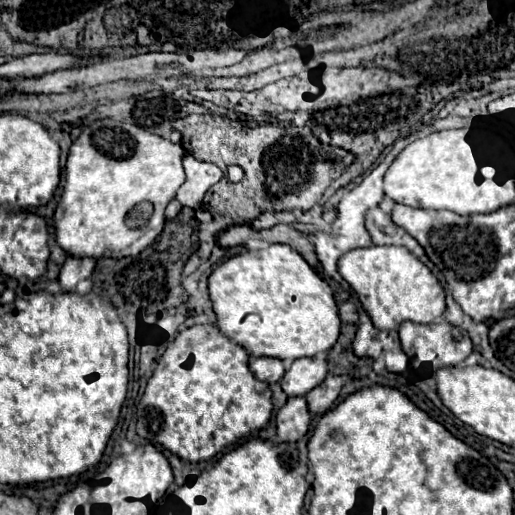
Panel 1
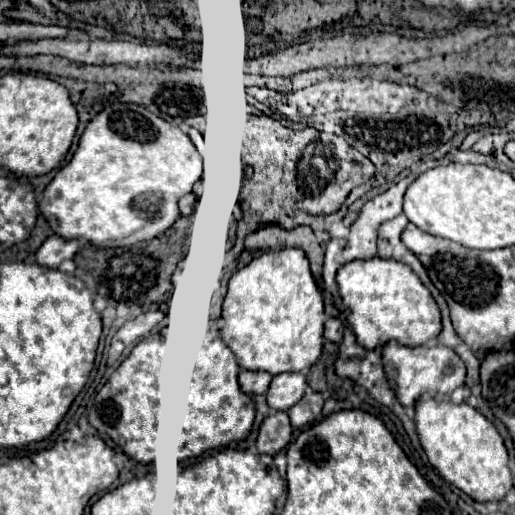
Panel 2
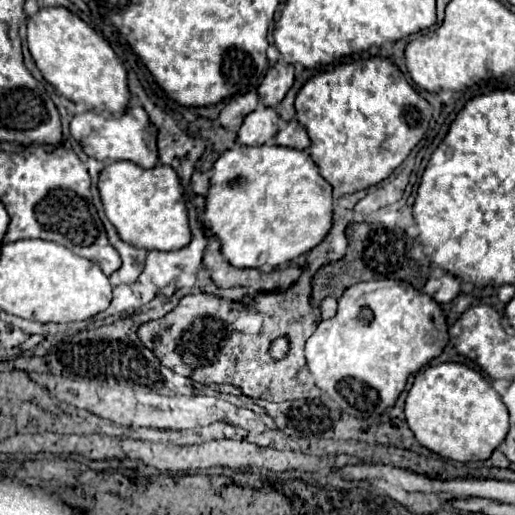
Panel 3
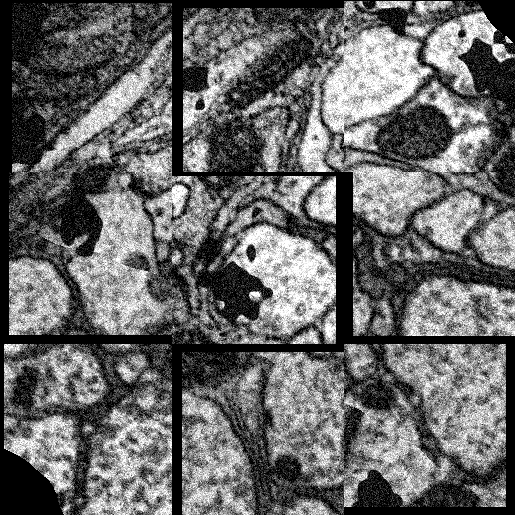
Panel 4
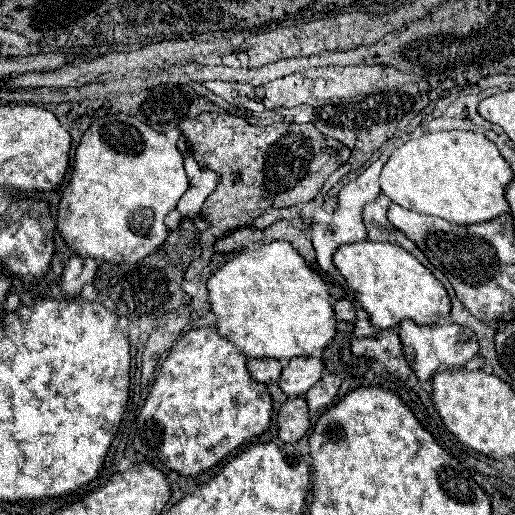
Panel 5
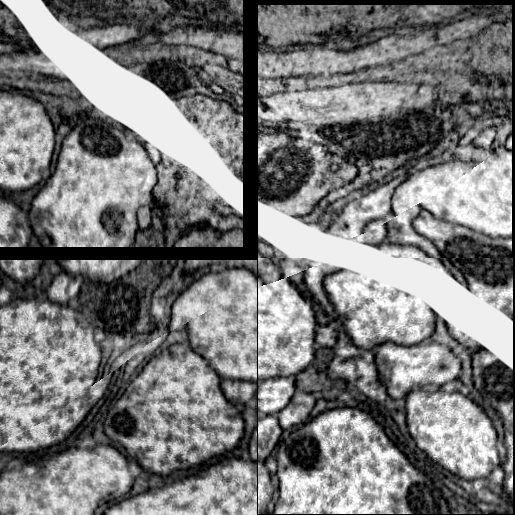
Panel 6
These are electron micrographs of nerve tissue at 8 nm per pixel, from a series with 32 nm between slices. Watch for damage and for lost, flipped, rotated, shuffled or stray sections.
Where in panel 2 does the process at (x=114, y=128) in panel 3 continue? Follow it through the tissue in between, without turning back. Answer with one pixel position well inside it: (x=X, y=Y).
(x=436, y=369)

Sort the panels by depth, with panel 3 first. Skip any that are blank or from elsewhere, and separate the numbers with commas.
3, 6, 2, 5, 1, 4

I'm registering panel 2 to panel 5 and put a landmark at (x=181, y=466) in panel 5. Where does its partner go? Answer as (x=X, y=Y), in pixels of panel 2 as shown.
(x=135, y=448)

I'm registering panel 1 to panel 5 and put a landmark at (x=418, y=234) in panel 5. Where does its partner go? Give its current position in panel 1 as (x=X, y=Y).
(x=420, y=231)

